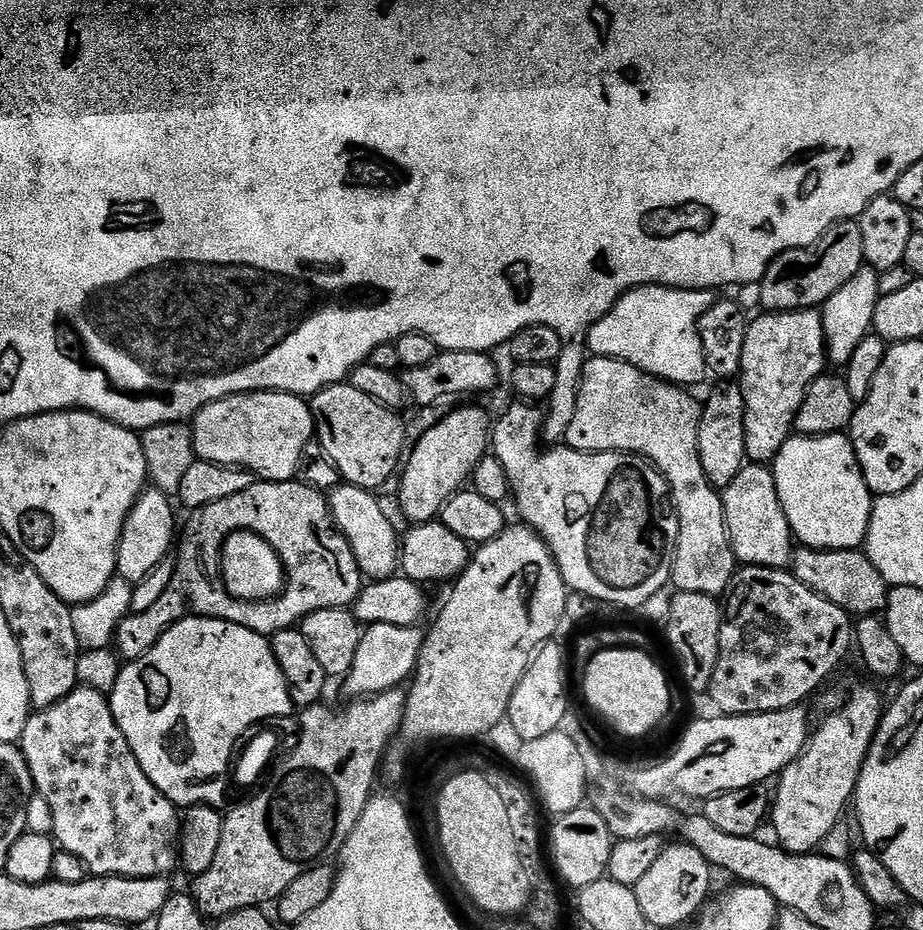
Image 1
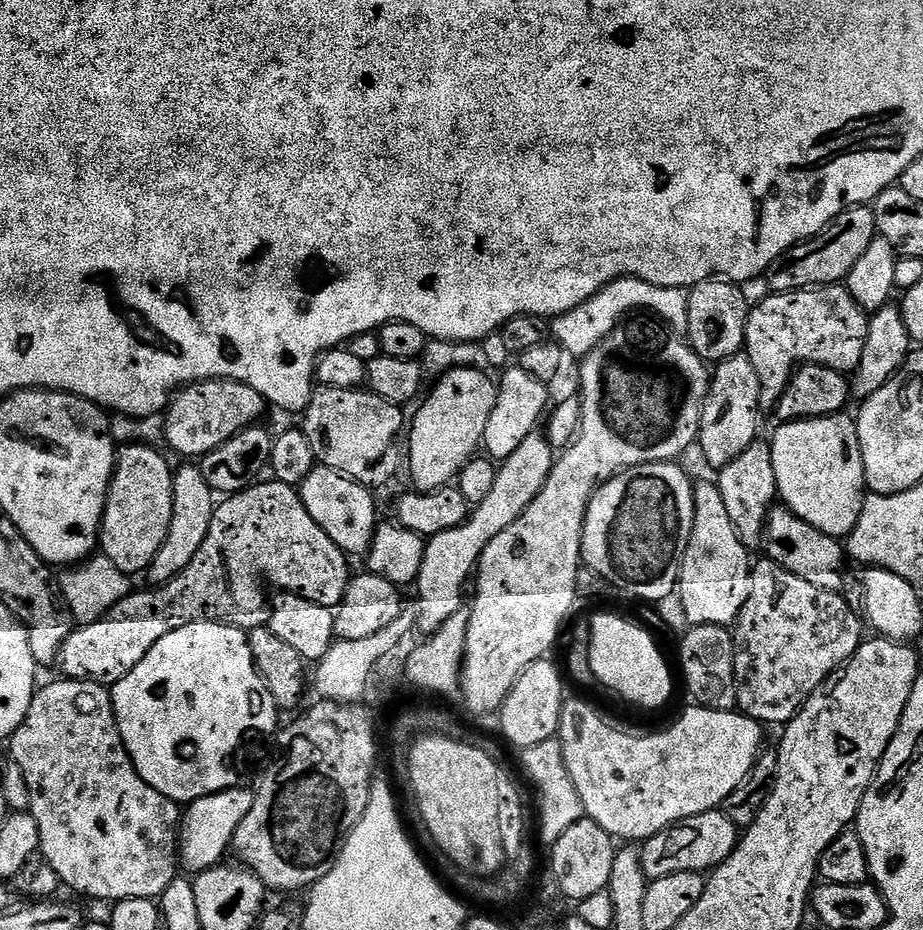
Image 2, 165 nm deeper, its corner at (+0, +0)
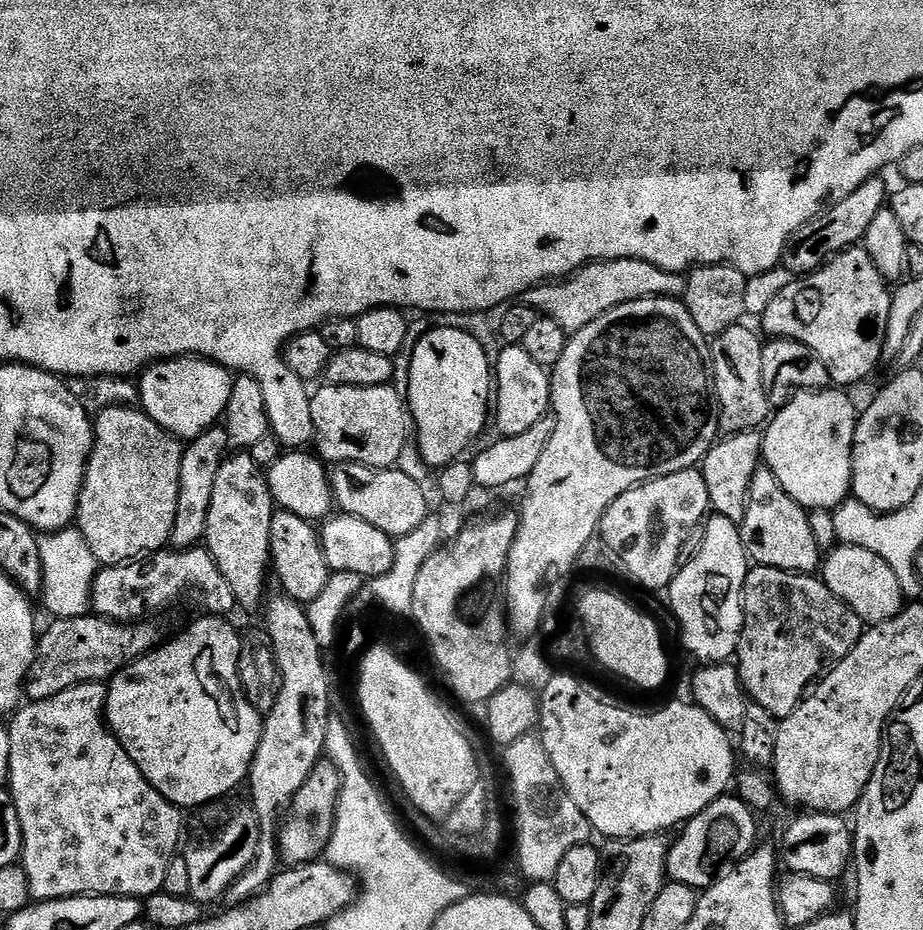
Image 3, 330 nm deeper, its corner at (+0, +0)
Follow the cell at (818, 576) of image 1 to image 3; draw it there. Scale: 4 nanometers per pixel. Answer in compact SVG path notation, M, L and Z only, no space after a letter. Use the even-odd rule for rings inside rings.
M766 466L757 468L750 482L746 514L739 524L742 546L748 551L749 561L762 568L815 573L822 564L822 549L810 530L809 513L809 509L794 502L794 498L782 490L782 482L778 482L778 474L774 474L774 470Z

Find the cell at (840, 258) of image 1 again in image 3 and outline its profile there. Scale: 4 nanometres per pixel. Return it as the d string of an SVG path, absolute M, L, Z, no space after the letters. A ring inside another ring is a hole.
M880 178L862 182L854 194L842 198L842 202L831 205L816 219L802 226L792 236L784 251L783 267L793 274L807 274L823 268L833 256L839 256L847 248L857 247L863 241L866 230L870 230L870 221L878 215L878 210L886 206L886 192Z

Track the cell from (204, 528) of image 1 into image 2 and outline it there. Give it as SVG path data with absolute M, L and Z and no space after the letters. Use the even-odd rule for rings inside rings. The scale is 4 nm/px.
M271 478L265 480L265 484L257 482L251 488L235 492L217 503L210 518L210 530L206 530L206 539L182 574L168 584L149 587L149 592L133 591L98 622L73 627L60 651L59 675L70 680L89 680L111 686L126 678L126 674L130 674L130 670L134 670L134 666L138 666L138 662L142 662L142 658L146 658L146 654L150 654L152 647L166 638L166 634L187 624L214 622L245 630L263 628L268 623L269 614L266 596L264 600L264 576L273 584L273 589L293 592L323 608L337 608L348 589L349 557L330 538L330 534L326 534L326 530L310 518L310 510L306 510L299 491L293 485Z

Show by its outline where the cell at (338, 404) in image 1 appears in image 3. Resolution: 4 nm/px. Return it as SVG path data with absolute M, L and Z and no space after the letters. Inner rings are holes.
M325 383L323 387L311 393L315 451L333 465L365 464L373 470L396 466L399 455L410 444L410 413L405 397L386 384L359 388Z

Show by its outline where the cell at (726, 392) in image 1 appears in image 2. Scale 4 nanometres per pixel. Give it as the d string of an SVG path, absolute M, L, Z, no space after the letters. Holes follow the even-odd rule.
M746 354L731 356L729 360L721 360L715 365L708 382L708 393L700 405L700 438L698 449L704 455L704 460L713 470L725 468L742 450L746 450L758 438L756 432L760 428L760 420L756 415L761 415L760 407L760 379L758 370L754 370L754 362Z

